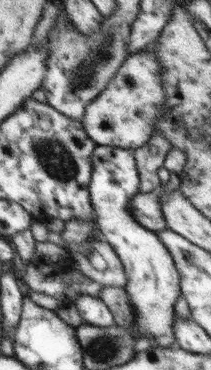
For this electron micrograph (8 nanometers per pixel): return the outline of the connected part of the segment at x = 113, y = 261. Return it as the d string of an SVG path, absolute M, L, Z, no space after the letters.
M105 240L73 244L68 252L78 269L92 281L106 287L125 288L127 277L124 266Z

